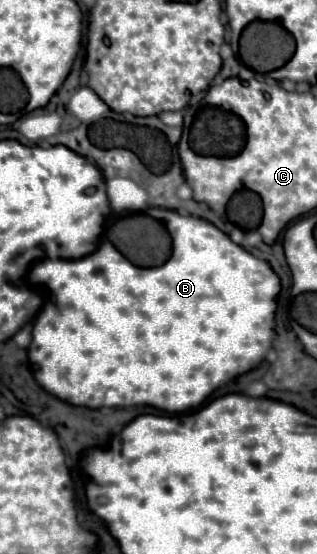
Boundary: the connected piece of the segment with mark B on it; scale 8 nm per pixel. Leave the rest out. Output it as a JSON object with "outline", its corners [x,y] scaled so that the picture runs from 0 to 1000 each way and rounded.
{"outline":[[[470,377],[470,384],[489,384],[489,392],[502,392],[521,403],[521,410],[527,410],[527,417],[533,417],[533,424],[546,431],[546,457],[539,457],[533,468],[527,468],[527,449],[539,449],[539,442],[527,442],[527,421],[514,421],[514,403],[495,399],[495,395],[483,395],[483,392],[470,392],[464,384],[432,384],[432,392],[413,388],[413,392],[375,392],[375,395],[363,395],[331,413],[338,433],[322,433],[312,446],[306,446],[306,453],[293,453],[287,460],[237,468],[237,471],[211,471],[211,468],[136,468],[136,471],[117,471],[91,486],[91,493],[79,496],[79,507],[123,511],[123,518],[136,525],[136,554],[110,569],[104,597],[98,597],[98,619],[85,626],[91,652],[110,662],[110,684],[117,684],[117,691],[148,709],[199,720],[205,727],[249,731],[249,735],[281,735],[281,738],[401,735],[401,731],[483,731],[495,738],[539,742],[539,745],[546,742],[590,742],[590,738],[609,738],[609,735],[634,731],[647,724],[647,717],[659,709],[672,709],[697,691],[716,691],[716,688],[741,684],[748,677],[779,673],[785,666],[798,666],[817,652],[830,652],[836,637],[855,630],[861,576],[868,576],[868,558],[874,558],[868,536],[886,525],[880,500],[861,493],[861,486],[836,471],[804,468],[792,457],[779,457],[754,442],[741,442],[678,406],[666,406],[666,403],[628,395],[628,392],[577,392],[577,388],[565,388],[552,381],[527,381],[527,377]]]}

